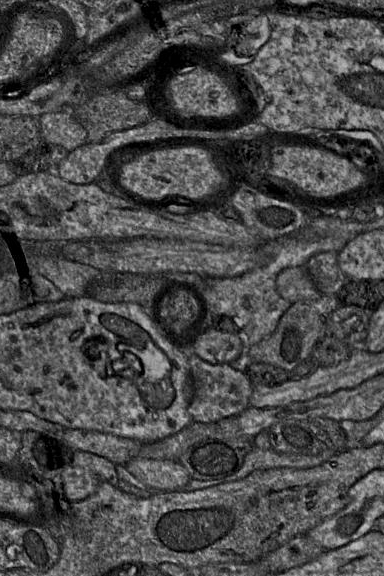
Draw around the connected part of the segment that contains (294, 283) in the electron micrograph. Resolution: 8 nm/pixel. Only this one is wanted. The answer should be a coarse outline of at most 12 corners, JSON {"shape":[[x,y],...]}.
{"shape":[[306,267],[285,268],[280,296],[291,304],[321,295]]}

